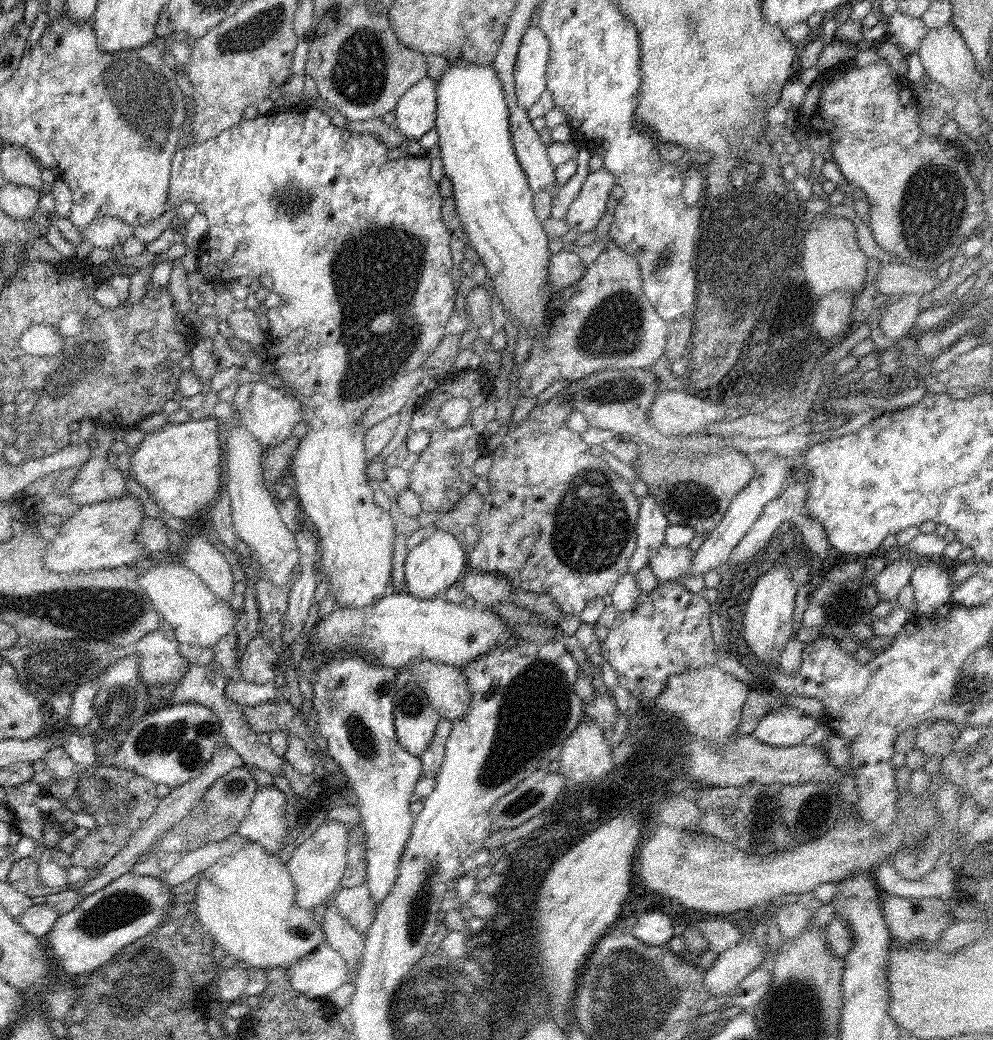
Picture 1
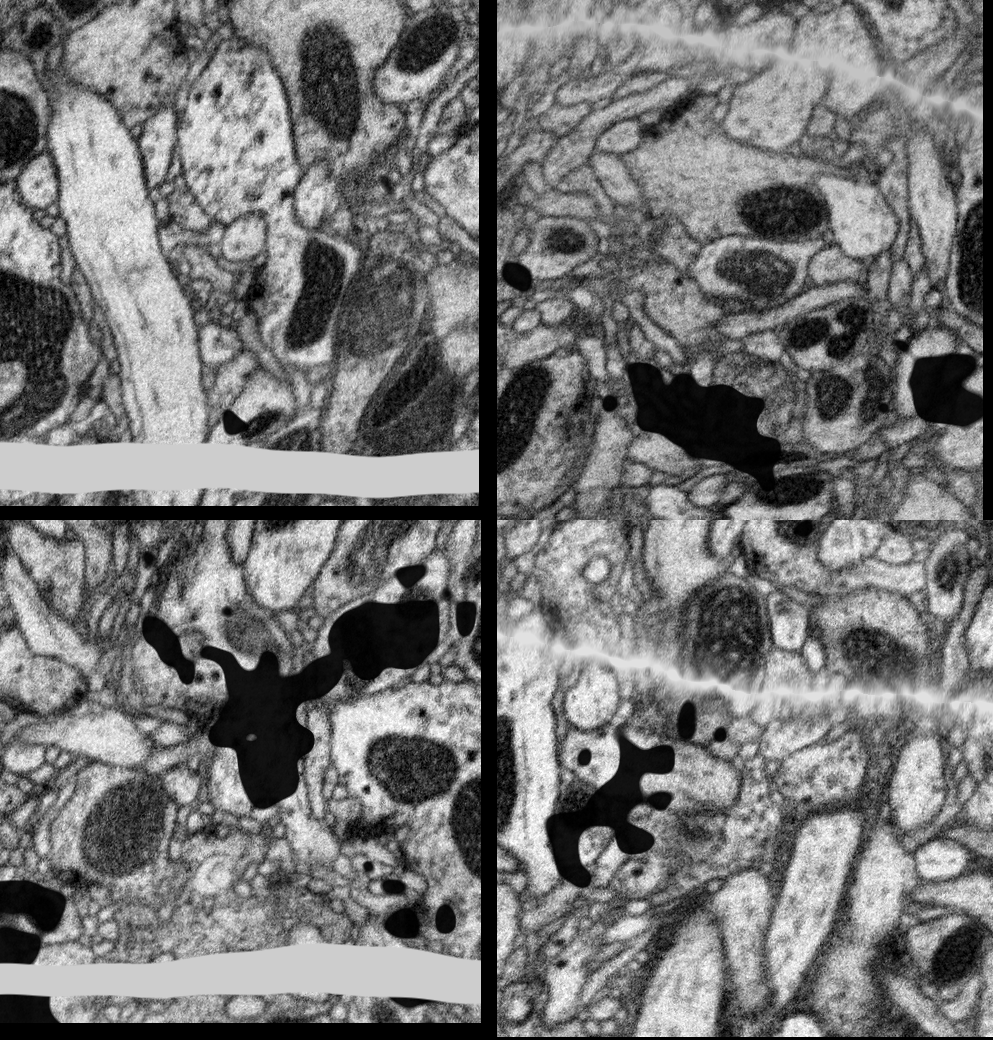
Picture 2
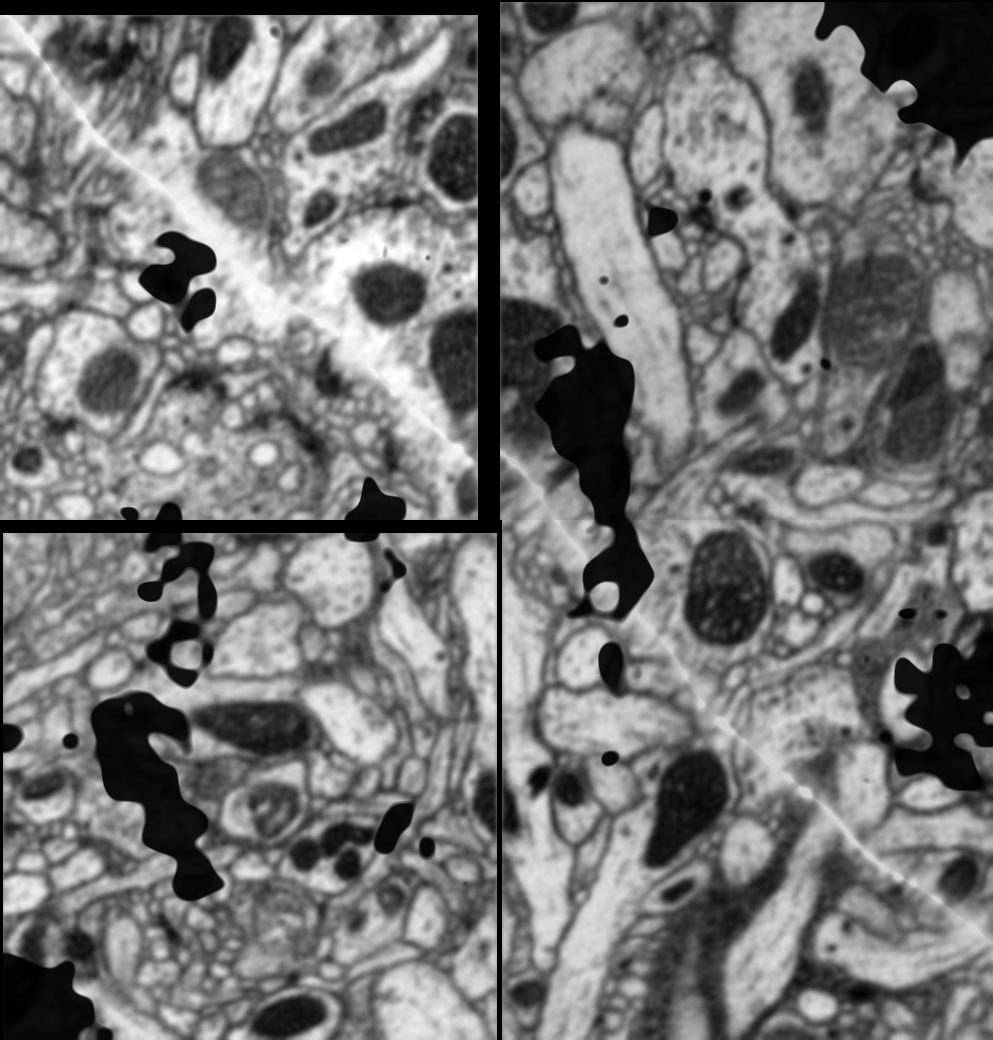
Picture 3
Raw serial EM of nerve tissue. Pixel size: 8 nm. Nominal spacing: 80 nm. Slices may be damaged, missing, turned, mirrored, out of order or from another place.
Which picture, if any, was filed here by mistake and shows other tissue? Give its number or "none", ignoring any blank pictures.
none

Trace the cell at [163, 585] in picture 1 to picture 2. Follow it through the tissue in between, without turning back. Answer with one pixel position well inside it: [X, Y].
[863, 226]

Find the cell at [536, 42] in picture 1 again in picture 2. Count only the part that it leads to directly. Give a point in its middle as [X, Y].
[158, 141]

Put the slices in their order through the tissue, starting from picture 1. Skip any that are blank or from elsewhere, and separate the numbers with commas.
1, 3, 2

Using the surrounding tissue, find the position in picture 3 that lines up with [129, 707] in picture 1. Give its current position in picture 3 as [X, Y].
[285, 818]

